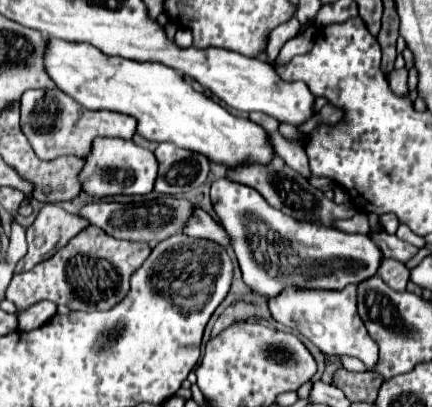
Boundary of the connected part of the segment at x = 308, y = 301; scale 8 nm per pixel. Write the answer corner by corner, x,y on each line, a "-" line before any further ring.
347,285
341,291
283,291
283,295
269,299
269,309
275,321
297,329
311,339
325,355
349,355
361,359
367,369
377,365
377,343
369,337
363,321
357,315
357,285

